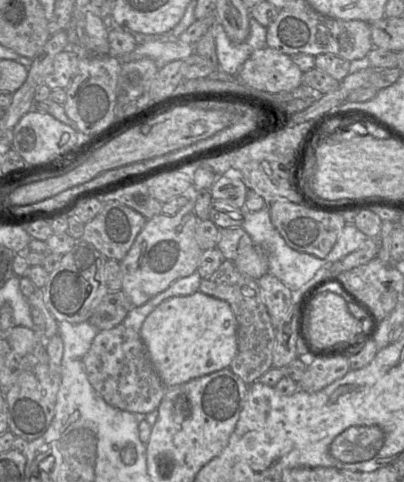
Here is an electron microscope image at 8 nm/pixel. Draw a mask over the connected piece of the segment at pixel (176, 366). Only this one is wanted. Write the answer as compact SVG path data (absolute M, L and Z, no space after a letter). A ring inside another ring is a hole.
M200 291L163 301L147 316L139 334L166 387L228 368L238 353L237 320L230 305Z

